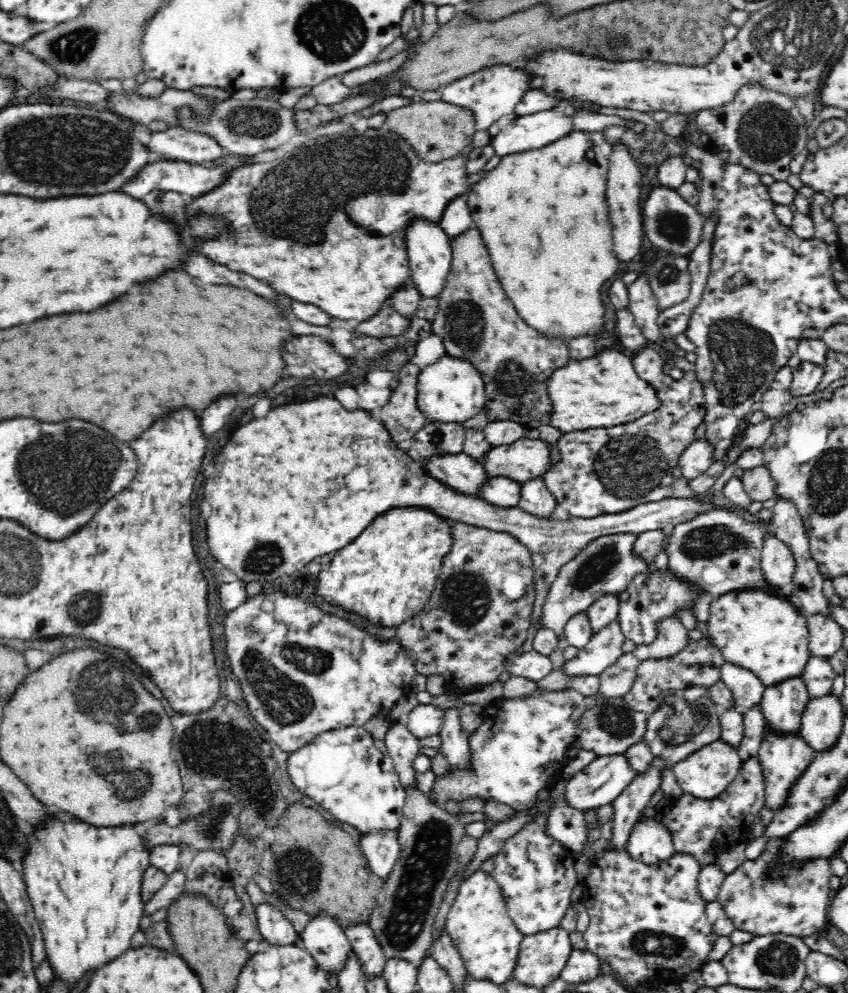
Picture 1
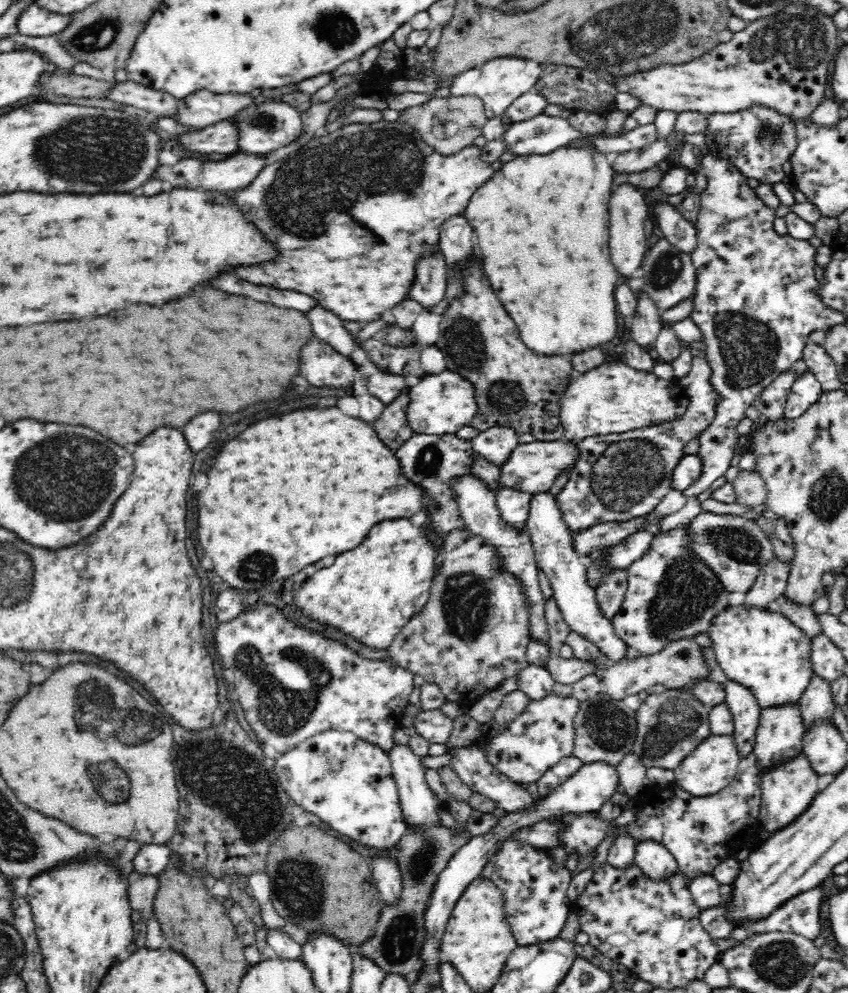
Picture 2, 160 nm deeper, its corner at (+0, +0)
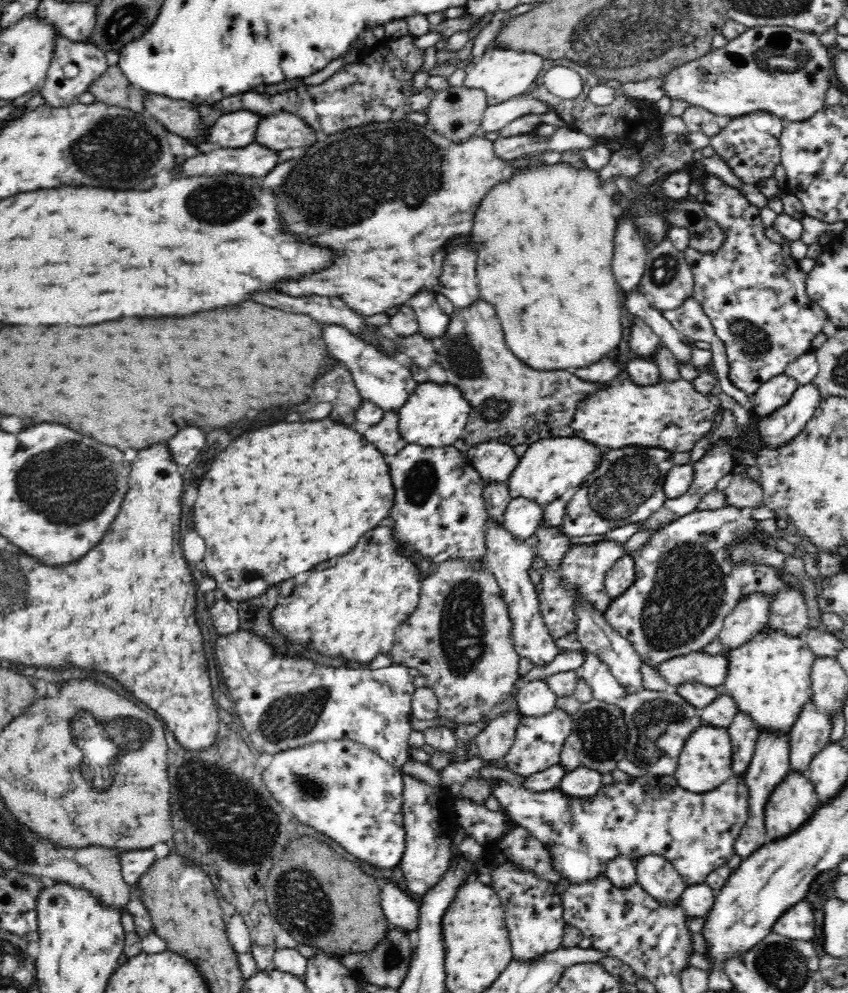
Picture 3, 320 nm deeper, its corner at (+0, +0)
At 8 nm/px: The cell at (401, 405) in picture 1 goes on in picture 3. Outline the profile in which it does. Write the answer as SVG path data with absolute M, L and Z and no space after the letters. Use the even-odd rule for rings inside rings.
M396 411L385 412L378 424L366 430L366 440L378 446L378 450L382 450L382 454L386 454L388 459L407 446L406 441L398 432L398 413Z

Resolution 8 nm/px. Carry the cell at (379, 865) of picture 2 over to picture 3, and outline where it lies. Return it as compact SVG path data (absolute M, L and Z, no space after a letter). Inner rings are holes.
M385 882L380 886L380 898L389 929L398 929L414 939L419 925L419 903L413 895L402 892L396 884Z

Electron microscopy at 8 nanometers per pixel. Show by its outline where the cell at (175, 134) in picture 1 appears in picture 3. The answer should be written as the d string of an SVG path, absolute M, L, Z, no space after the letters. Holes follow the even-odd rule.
M251 110L223 113L209 128L207 140L224 148L244 148L255 142L262 116Z

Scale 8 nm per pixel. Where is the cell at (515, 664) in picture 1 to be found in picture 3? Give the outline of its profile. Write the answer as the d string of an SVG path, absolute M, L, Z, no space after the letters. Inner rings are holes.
M540 680L526 682L515 696L516 708L522 717L540 718L546 714L552 714L555 709L557 697L554 692Z

